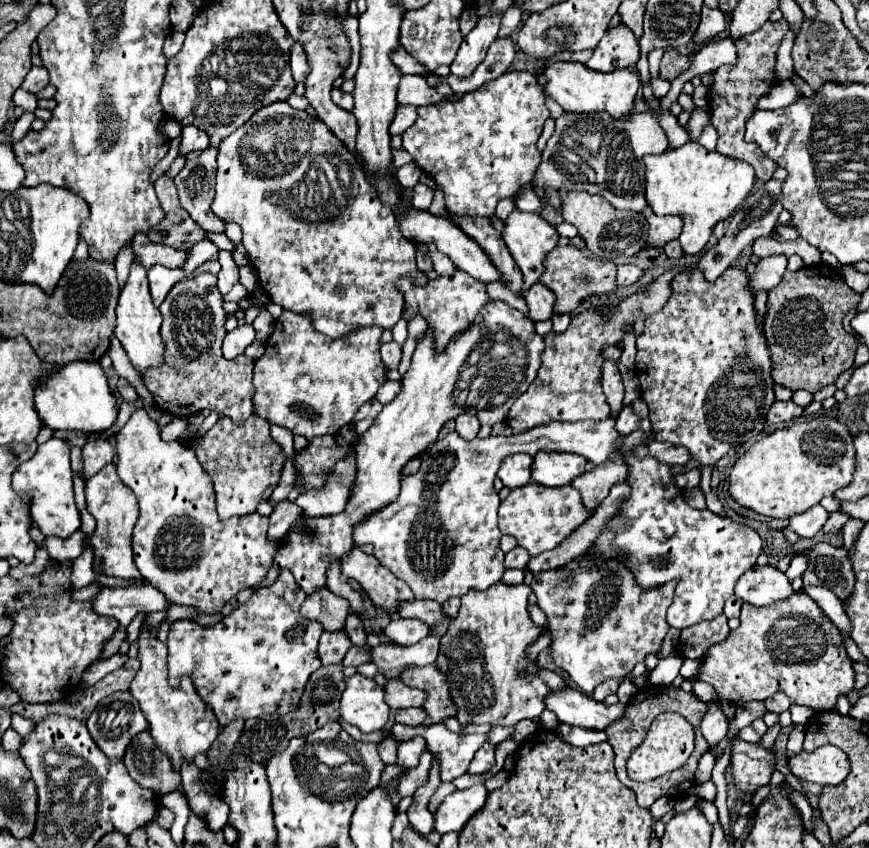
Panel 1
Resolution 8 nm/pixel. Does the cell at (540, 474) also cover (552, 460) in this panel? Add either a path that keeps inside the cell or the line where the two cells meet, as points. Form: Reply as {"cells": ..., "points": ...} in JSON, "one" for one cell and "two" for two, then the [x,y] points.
{"cells":"one","points":[[548,468]]}

